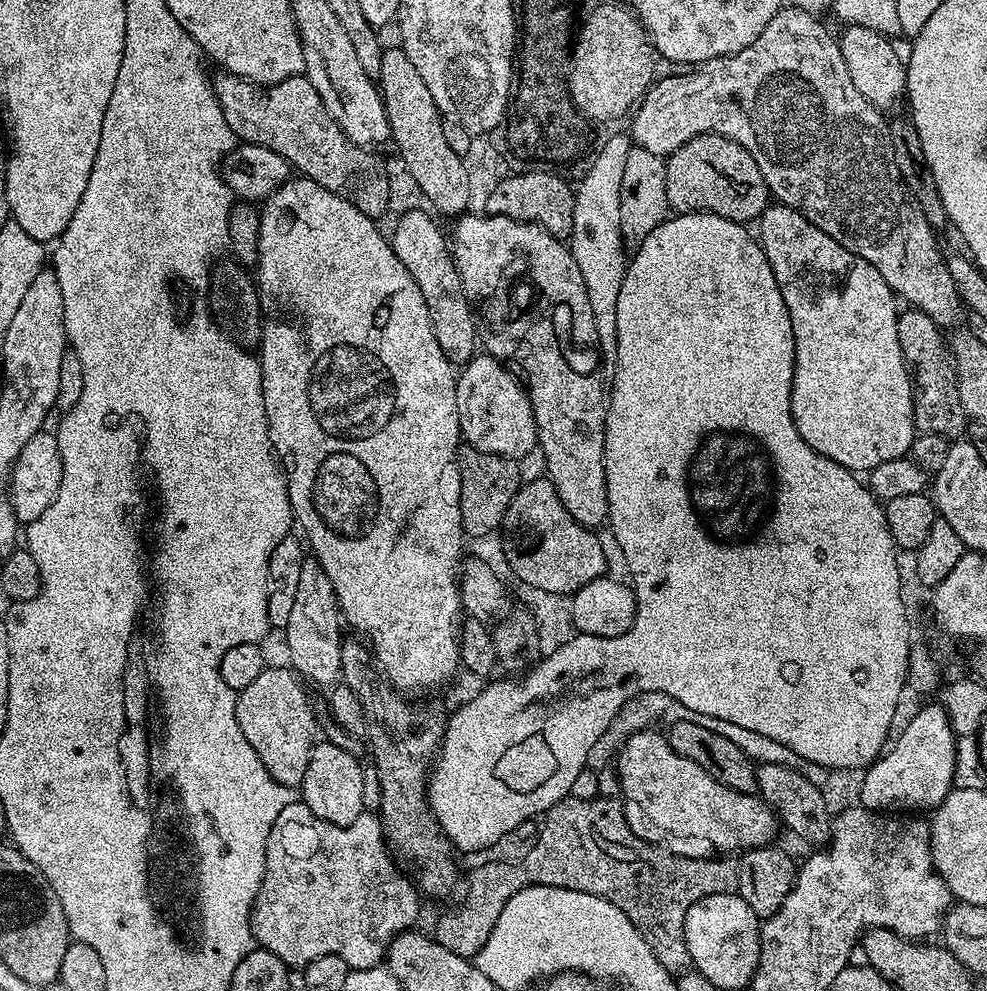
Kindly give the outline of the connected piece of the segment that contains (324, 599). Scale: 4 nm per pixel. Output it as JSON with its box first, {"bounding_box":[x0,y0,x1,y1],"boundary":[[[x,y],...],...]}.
{"bounding_box":[282,559,342,688],"boundary":[[[304,559],[298,581],[298,594],[294,597],[294,610],[290,613],[290,622],[282,629],[293,669],[306,680],[308,678],[326,688],[337,683],[341,677],[342,662],[340,628],[342,629],[340,604],[336,601],[330,578],[326,578],[326,570],[322,570],[316,559]]]}

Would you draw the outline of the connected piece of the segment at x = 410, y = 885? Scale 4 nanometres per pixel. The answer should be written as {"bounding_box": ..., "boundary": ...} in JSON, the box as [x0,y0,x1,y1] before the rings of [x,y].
{"bounding_box":[250,802,422,970],"boundary":[[[297,802],[286,806],[286,810],[278,814],[270,830],[270,838],[266,842],[264,877],[260,883],[256,900],[252,903],[250,923],[255,943],[270,951],[271,954],[276,954],[289,969],[303,970],[310,962],[314,962],[314,958],[322,958],[322,954],[338,954],[338,958],[347,962],[349,969],[374,968],[387,957],[388,948],[392,945],[393,940],[415,925],[412,923],[420,916],[420,900],[422,901],[422,896],[415,883],[401,871],[396,861],[393,860],[392,853],[388,851],[379,815],[365,814],[346,826],[338,826],[318,818],[303,802]]]}

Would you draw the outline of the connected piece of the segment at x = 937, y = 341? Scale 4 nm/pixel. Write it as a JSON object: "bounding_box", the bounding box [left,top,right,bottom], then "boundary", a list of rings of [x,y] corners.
{"bounding_box":[896,307,969,442],"boundary":[[[913,307],[904,311],[896,318],[898,342],[902,346],[904,365],[910,370],[912,378],[912,401],[917,433],[943,436],[945,440],[955,442],[965,435],[969,419],[958,398],[956,365],[952,362],[949,341],[940,333],[943,332],[941,325],[934,323],[925,312]]]}

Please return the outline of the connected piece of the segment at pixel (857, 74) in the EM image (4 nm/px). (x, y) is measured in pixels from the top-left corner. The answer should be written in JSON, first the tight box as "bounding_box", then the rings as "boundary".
{"bounding_box":[838,24,908,113],"boundary":[[[850,24],[843,30],[845,32],[839,33],[838,39],[842,52],[842,62],[846,62],[846,70],[850,70],[850,82],[854,82],[858,94],[862,94],[862,98],[866,98],[866,102],[870,102],[870,106],[874,106],[882,113],[891,113],[891,108],[896,108],[899,104],[902,104],[908,86],[906,64],[902,56],[896,53],[896,48],[892,45],[895,43],[889,37],[883,36],[882,33],[870,30],[861,24]]]}

